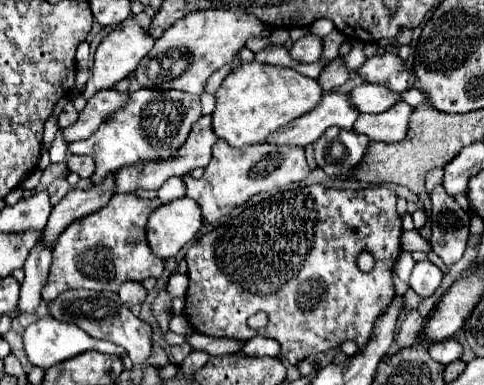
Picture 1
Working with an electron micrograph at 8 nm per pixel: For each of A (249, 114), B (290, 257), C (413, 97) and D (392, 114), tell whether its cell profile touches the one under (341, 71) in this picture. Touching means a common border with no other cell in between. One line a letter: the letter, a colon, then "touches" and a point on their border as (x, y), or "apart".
A: touches (320, 85)
B: apart
C: apart
D: apart

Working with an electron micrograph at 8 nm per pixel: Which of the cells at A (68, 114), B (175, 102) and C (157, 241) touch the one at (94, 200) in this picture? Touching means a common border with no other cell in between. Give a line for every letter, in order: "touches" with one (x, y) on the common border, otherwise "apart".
A: apart
B: touches (103, 179)
C: apart

